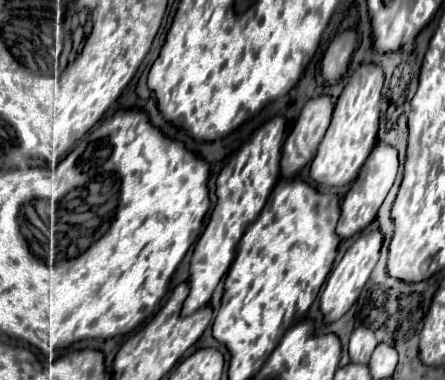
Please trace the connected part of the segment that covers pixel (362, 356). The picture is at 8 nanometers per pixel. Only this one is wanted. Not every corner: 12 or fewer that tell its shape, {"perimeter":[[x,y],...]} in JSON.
{"perimeter":[[355,327],[349,339],[353,363],[369,363],[377,347],[369,327]]}

